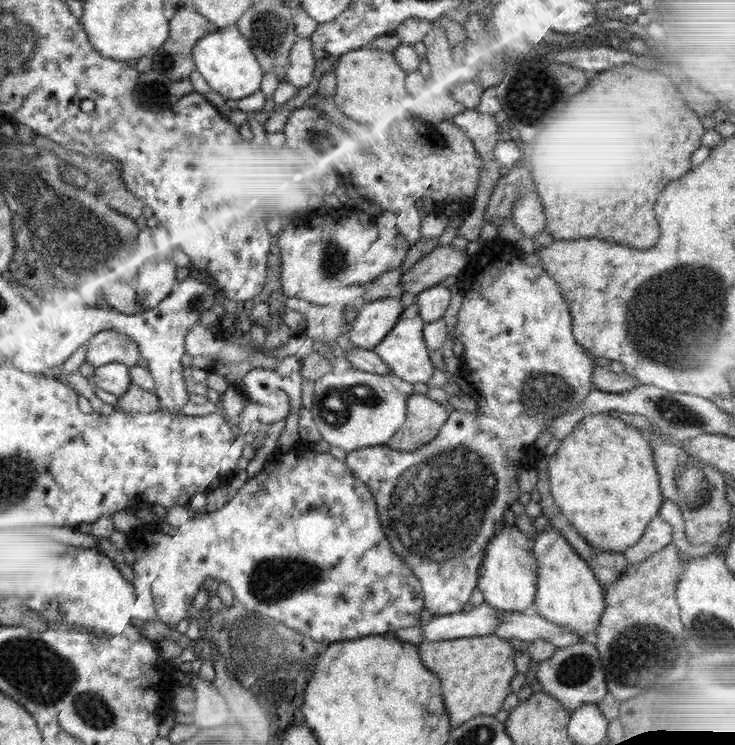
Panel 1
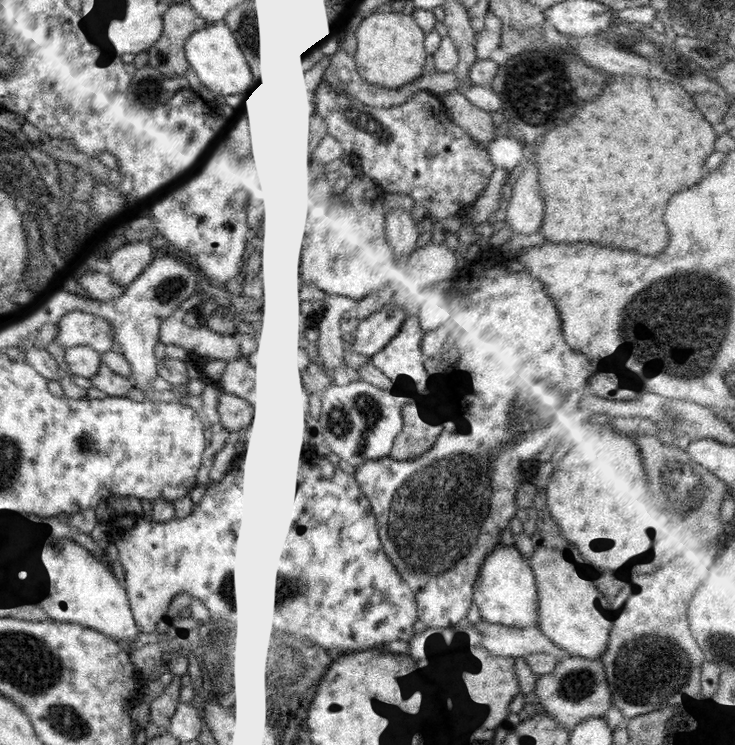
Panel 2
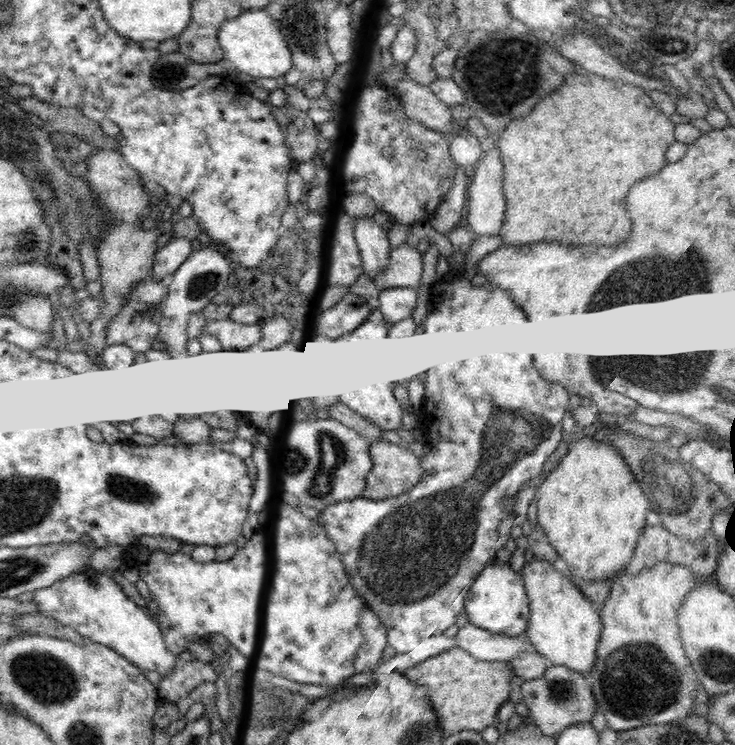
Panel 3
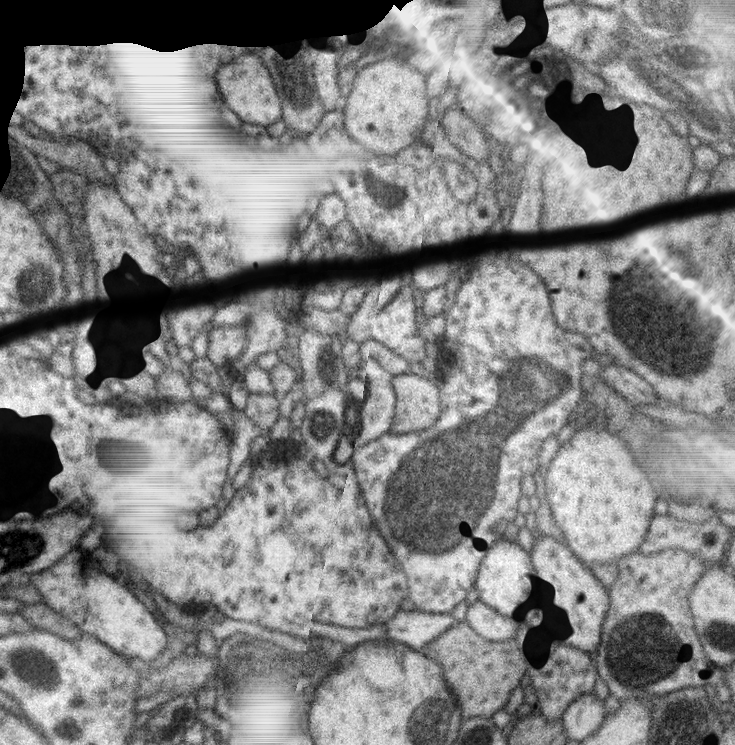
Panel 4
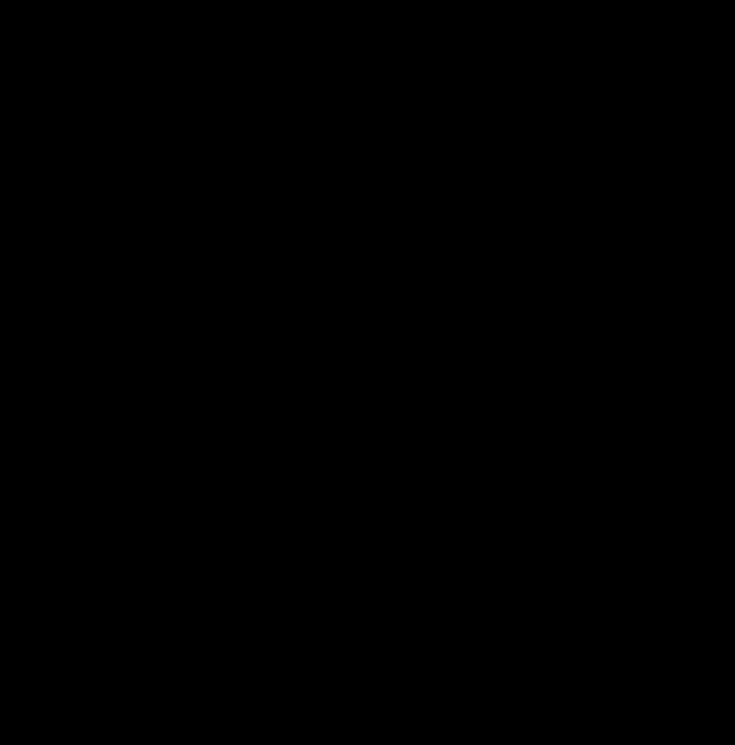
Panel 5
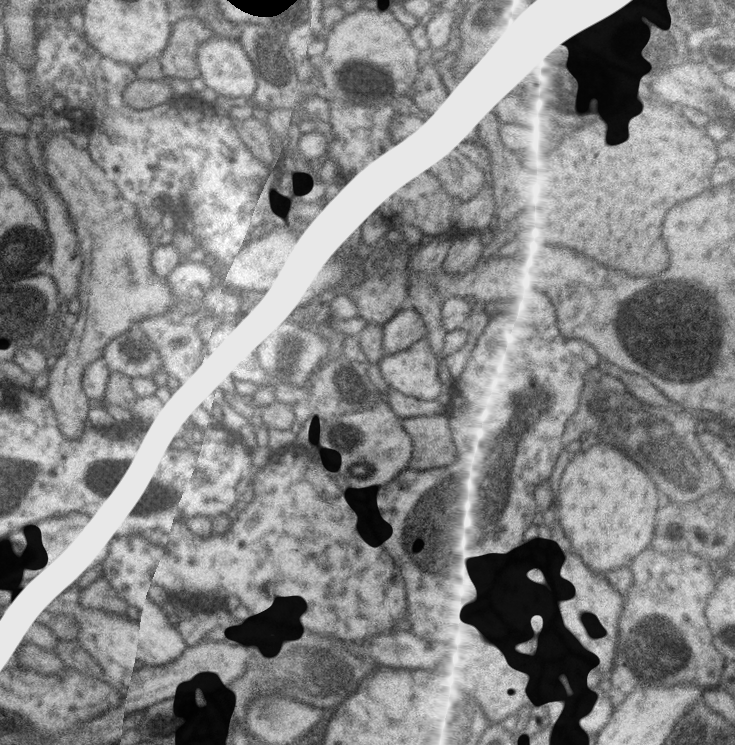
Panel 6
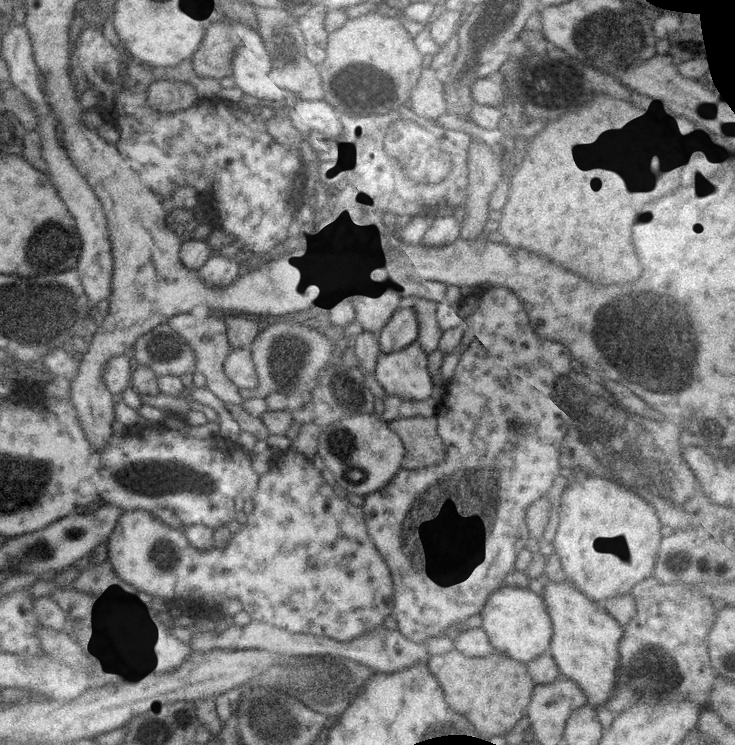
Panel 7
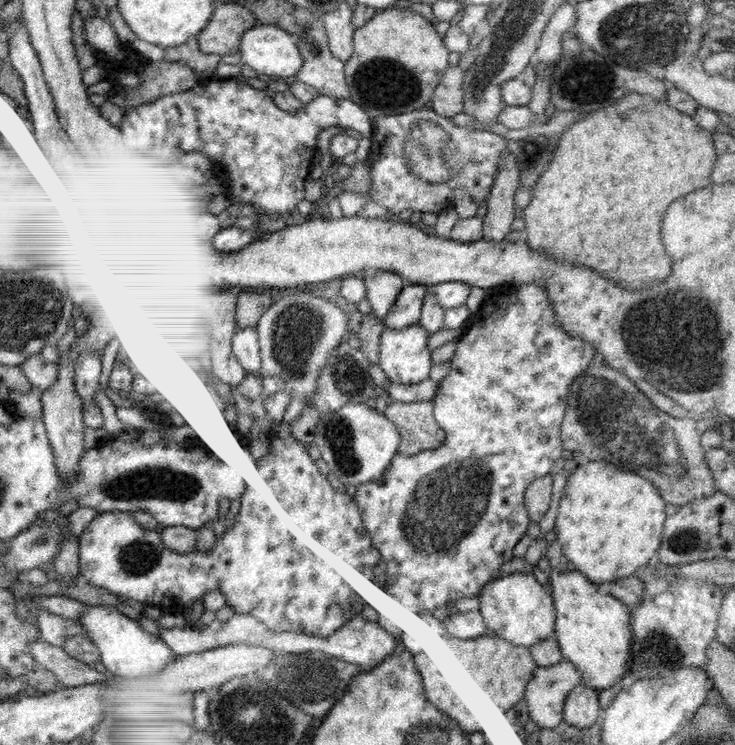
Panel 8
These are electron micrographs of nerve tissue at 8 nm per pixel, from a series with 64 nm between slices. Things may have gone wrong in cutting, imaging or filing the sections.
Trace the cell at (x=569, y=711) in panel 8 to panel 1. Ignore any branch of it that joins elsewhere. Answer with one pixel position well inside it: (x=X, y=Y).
(x=587, y=727)

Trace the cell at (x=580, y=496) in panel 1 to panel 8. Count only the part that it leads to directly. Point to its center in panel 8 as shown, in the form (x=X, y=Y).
(x=610, y=524)

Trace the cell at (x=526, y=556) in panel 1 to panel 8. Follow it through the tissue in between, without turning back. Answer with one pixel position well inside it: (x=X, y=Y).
(x=521, y=611)

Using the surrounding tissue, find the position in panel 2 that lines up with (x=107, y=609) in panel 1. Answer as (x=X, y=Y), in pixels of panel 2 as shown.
(x=95, y=600)

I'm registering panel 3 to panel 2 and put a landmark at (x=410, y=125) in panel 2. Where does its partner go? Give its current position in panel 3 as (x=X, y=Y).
(x=366, y=123)

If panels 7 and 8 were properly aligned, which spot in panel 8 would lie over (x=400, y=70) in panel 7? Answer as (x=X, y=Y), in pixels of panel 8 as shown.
(x=424, y=68)

